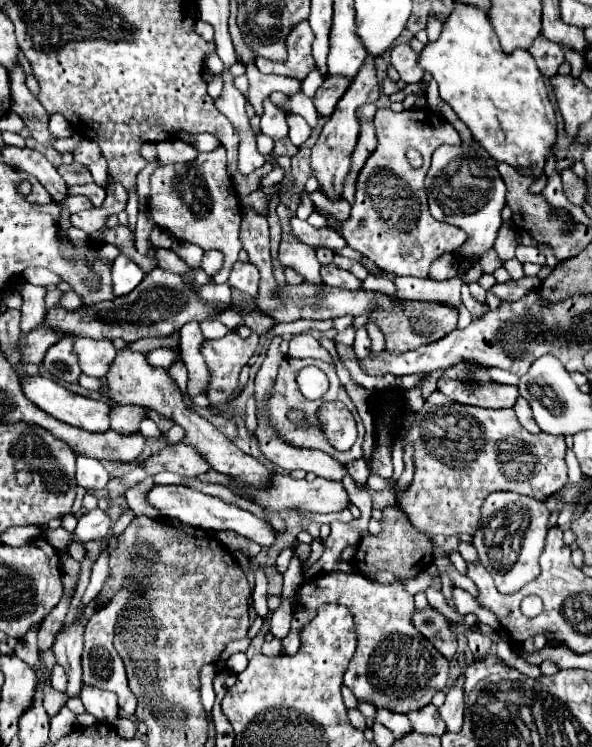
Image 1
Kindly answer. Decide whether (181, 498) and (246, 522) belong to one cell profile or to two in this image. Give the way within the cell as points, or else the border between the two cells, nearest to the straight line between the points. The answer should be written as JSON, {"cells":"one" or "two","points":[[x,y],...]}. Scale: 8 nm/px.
{"cells":"one","points":[[184,496]]}

